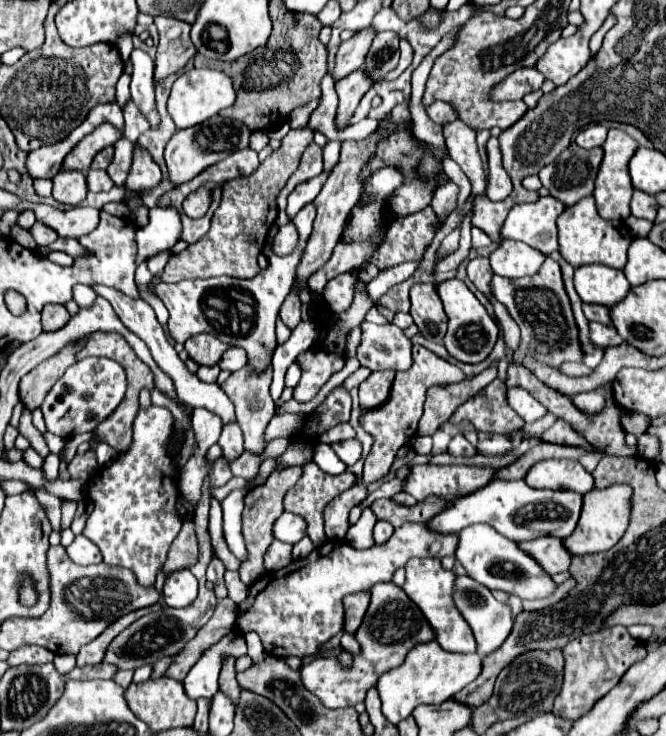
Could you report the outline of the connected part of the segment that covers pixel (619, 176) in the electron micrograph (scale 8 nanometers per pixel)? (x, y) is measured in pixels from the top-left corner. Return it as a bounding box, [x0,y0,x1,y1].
[593,128,637,220]

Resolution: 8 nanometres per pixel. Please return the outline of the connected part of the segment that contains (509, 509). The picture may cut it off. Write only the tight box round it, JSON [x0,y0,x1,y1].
[427,480,583,542]

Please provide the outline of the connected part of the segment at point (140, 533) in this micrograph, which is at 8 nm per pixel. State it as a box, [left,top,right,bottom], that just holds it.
[83,406,181,586]

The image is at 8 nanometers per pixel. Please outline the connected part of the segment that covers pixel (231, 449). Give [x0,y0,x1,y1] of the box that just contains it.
[219,422,243,464]

